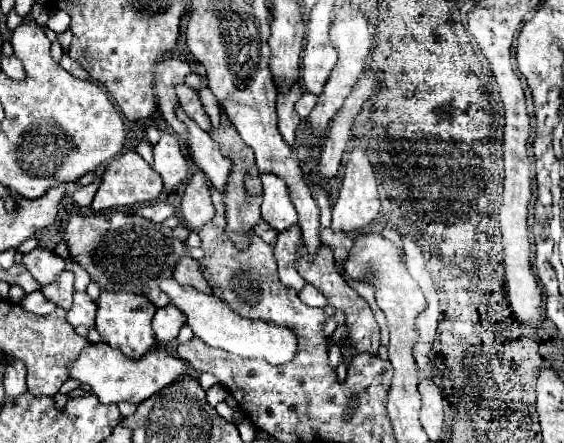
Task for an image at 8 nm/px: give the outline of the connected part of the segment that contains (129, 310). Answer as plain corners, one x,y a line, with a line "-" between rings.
102,292
96,300
96,330
112,346
122,350
130,358
142,358
150,348
156,346
156,336
152,330
156,306
140,294
130,292

